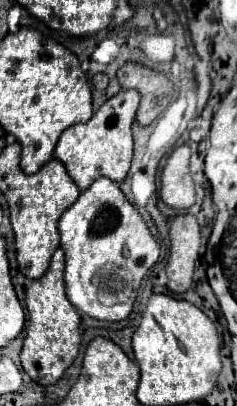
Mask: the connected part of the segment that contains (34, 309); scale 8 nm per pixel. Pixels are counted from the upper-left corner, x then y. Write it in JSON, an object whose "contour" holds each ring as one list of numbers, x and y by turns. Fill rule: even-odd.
{"contour":[[57,249,51,257,51,265,47,273,41,279,31,281,31,285,27,287,27,295,25,295,29,323,27,323,27,337,21,349,21,365,25,373,39,385,57,383,79,353,81,317,75,311,75,307,71,307,69,299,65,297,63,267,65,267,63,251]]}

